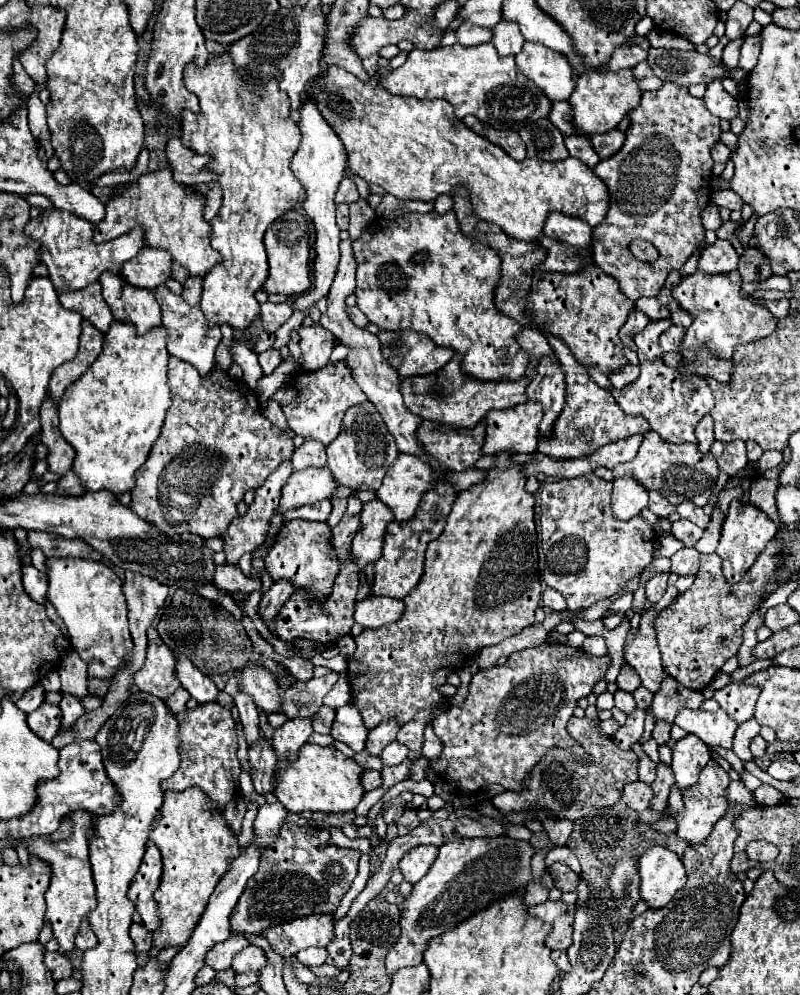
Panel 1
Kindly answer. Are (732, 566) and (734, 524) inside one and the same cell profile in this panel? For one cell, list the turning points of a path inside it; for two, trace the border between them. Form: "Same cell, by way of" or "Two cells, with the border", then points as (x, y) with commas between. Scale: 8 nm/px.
Same cell, by way of (741, 539)

